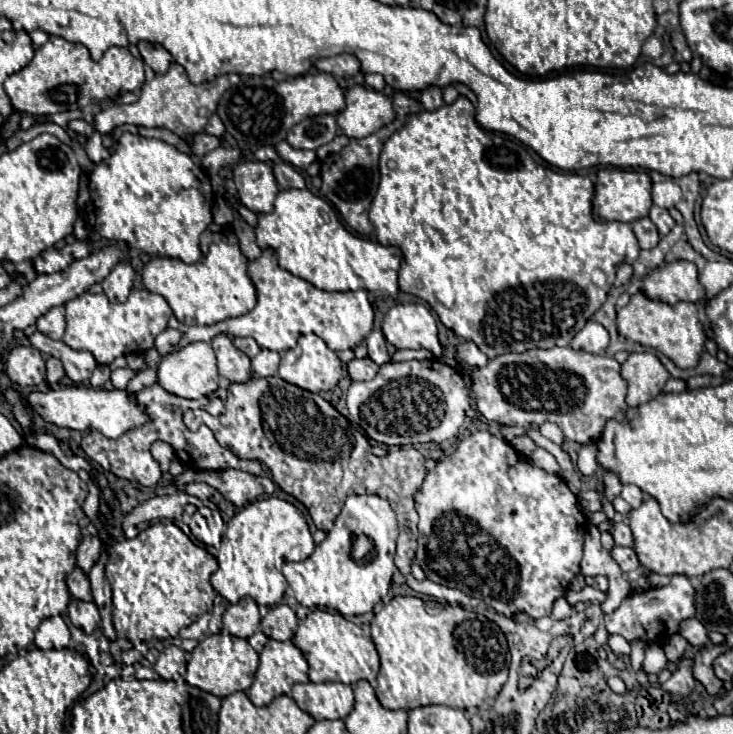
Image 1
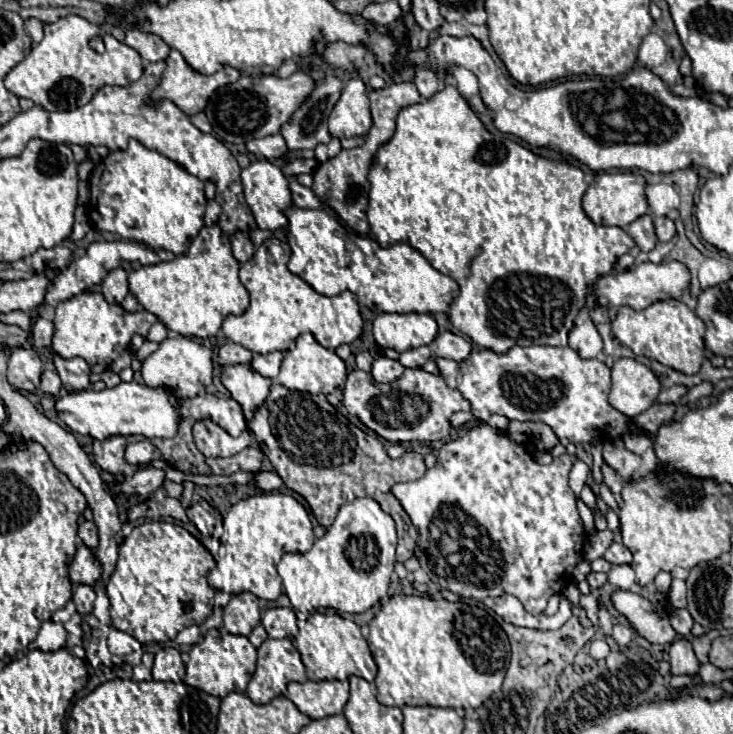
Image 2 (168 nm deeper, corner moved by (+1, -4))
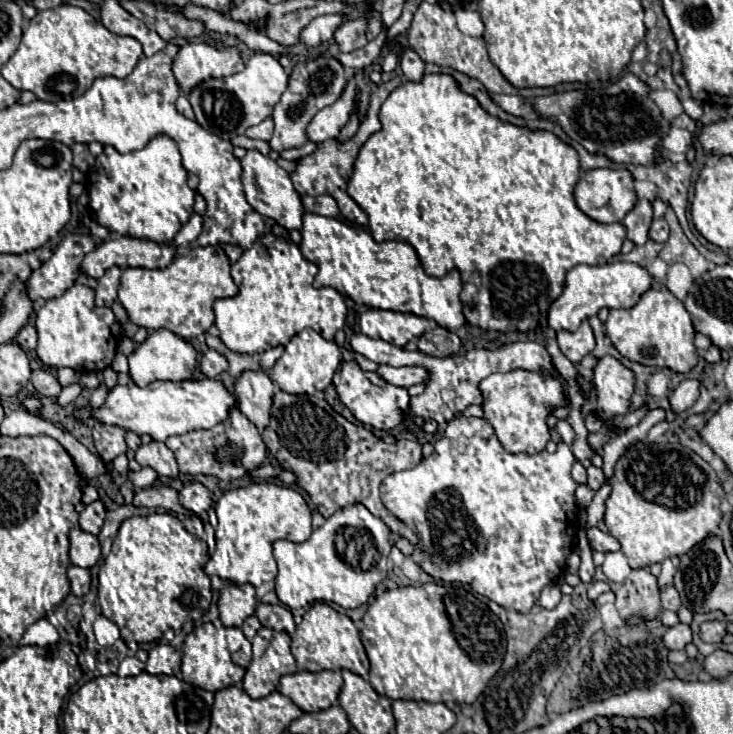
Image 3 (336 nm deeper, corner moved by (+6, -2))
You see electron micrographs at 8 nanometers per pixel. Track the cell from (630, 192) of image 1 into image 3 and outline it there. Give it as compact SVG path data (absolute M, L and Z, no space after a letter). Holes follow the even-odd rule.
M621 167L621 169L593 169L587 171L585 177L575 187L575 201L577 207L591 219L599 223L619 223L637 203L637 195L633 189L633 175Z

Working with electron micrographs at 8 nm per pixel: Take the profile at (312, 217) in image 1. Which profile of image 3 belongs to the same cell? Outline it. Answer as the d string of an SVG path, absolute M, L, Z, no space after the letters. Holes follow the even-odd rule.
M305 213L299 247L301 255L319 267L313 283L315 287L333 287L341 295L367 307L427 317L451 331L465 325L459 301L459 273L451 271L441 279L427 275L417 259L417 251L405 241L377 243L363 227L347 225L333 217Z

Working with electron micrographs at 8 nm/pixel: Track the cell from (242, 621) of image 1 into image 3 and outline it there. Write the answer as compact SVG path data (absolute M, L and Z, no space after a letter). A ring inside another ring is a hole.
M227 583L219 595L219 619L225 627L241 627L255 613L255 587Z

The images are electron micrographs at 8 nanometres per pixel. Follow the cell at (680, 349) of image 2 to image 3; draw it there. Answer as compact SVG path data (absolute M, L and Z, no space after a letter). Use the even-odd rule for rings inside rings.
M649 289L631 309L611 309L605 331L617 351L637 363L651 367L669 367L677 373L689 373L697 365L697 349L693 345L695 329L683 303L669 291Z

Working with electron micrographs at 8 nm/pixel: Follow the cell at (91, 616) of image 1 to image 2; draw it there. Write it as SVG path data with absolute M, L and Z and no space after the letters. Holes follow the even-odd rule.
M84 583L74 585L72 601L76 603L78 613L90 613L94 607L94 599L96 599L96 593L94 593L92 585L84 585Z

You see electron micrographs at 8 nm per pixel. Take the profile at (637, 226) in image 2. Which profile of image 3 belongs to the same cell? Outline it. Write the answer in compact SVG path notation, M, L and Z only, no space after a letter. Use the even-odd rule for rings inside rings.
M639 199L639 203L625 215L621 225L627 229L627 239L631 239L635 245L645 245L651 221L653 221L651 203L647 199Z

